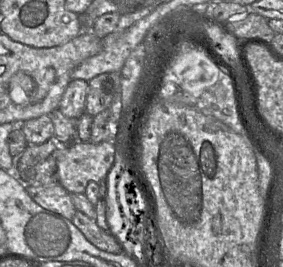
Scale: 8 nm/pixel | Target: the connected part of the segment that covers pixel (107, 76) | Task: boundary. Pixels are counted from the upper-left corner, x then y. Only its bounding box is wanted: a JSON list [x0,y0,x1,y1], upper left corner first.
[85,72,121,116]

